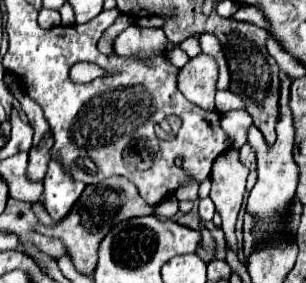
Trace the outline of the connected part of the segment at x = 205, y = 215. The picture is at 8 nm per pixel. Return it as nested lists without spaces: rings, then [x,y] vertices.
[[[210,198],[200,200],[200,204],[198,204],[198,216],[204,222],[210,222],[212,220],[212,216],[214,216],[214,204],[212,204]]]

